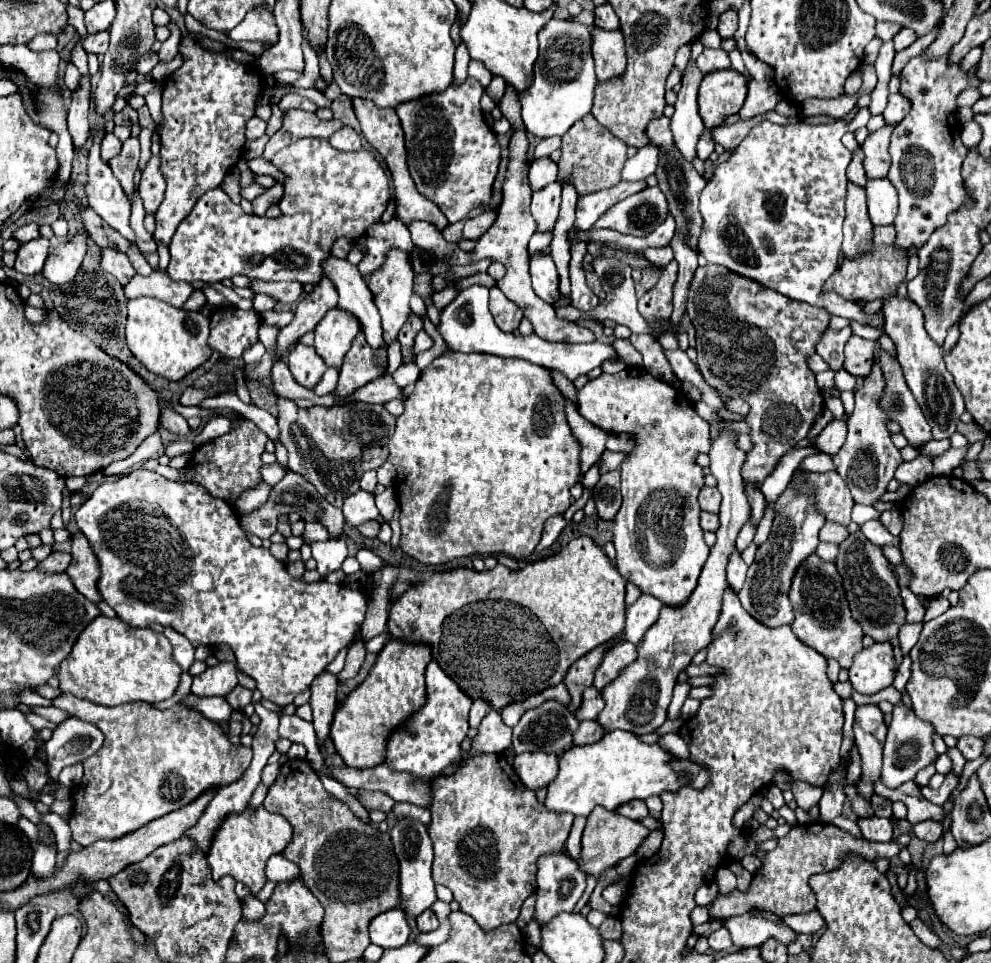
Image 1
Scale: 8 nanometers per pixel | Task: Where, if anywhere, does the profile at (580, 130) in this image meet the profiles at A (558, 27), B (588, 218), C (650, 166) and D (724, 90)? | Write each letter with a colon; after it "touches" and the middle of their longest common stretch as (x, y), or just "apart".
A: touches (574, 123)
B: touches (600, 189)
C: touches (623, 168)
D: apart

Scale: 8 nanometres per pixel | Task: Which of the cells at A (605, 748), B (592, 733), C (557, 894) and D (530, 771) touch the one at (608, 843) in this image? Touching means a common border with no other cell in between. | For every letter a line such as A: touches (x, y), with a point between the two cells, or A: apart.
A: touches (603, 807)
B: apart
C: touches (578, 868)
D: apart

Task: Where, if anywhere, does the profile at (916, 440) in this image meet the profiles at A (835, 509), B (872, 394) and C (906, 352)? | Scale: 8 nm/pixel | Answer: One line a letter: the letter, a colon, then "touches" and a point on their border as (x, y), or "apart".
A: apart
B: touches (884, 387)
C: touches (914, 397)

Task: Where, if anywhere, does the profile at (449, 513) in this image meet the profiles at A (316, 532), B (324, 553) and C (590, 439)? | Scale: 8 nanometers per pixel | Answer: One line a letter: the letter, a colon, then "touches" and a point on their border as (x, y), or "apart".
A: apart
B: apart
C: touches (573, 437)

